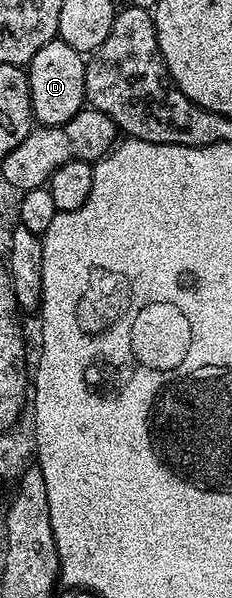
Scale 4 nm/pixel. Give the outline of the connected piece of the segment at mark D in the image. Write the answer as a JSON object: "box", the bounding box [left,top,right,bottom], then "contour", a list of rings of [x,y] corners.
{"box":[25,40,87,126],"contour":[[[61,40],[50,41],[33,55],[25,72],[31,92],[31,116],[40,126],[60,125],[85,108],[85,71],[87,62],[84,54],[78,53],[69,43]]]}

